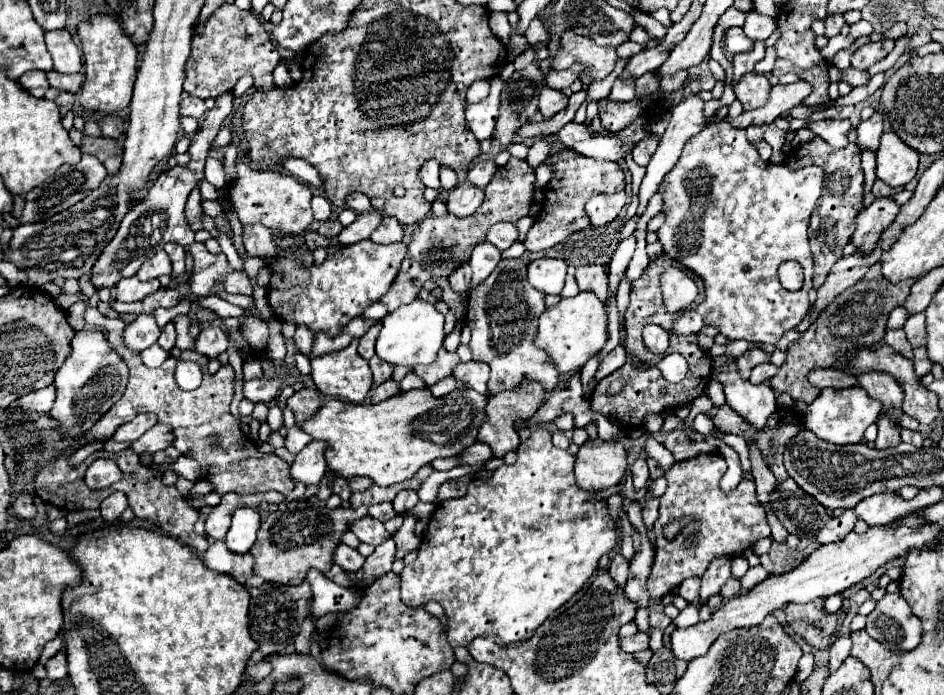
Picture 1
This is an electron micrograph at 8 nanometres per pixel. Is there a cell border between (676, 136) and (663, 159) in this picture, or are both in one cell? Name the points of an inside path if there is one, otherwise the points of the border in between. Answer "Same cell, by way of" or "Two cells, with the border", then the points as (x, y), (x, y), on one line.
Same cell, by way of (669, 148)

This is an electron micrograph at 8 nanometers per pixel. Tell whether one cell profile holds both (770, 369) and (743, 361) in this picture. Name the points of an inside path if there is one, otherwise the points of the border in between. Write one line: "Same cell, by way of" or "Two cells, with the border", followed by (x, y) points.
Two cells, with the border (749, 379), (752, 368), (754, 368), (754, 366), (770, 362)

